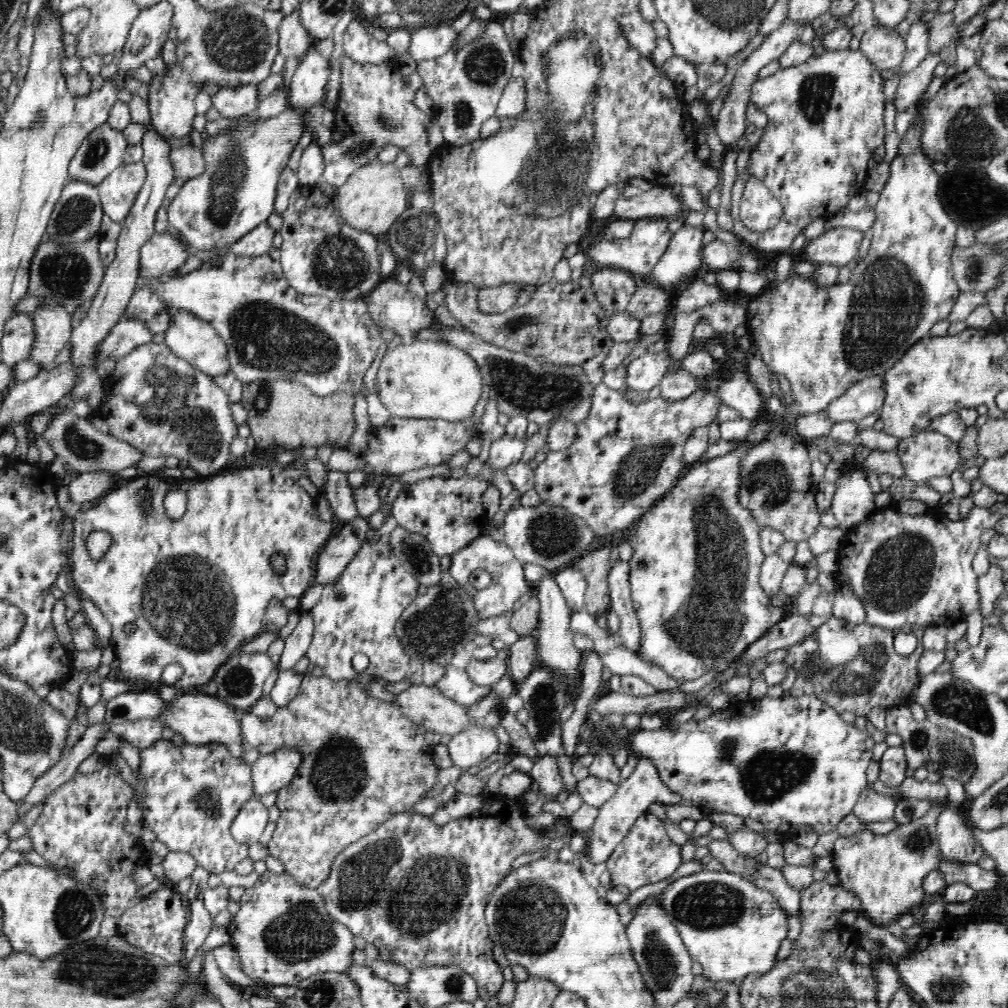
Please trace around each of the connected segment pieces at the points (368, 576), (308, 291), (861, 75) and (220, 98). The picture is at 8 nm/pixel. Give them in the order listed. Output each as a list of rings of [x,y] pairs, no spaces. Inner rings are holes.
[[[379,540],[364,541],[344,572],[324,585],[320,601],[310,611],[314,636],[306,653],[309,662],[320,666],[332,680],[350,680],[360,675],[352,665],[352,658],[366,654],[369,665],[364,672],[368,676],[382,678],[384,682],[421,684],[423,664],[404,653],[395,632],[396,622],[419,596],[418,588],[418,580],[402,567],[390,545]]]
[[[316,186],[298,187],[292,192],[287,209],[282,214],[281,234],[283,237],[280,246],[281,267],[290,286],[296,292],[306,295],[324,295],[330,300],[354,299],[358,296],[367,296],[384,279],[380,271],[380,252],[378,239],[368,232],[351,228],[339,212],[338,199],[322,195]]]
[[[851,49],[828,51],[812,56],[796,66],[777,70],[768,78],[758,79],[751,89],[751,102],[756,109],[764,112],[769,119],[765,134],[760,143],[750,150],[746,170],[731,188],[731,216],[734,222],[732,233],[747,246],[759,251],[788,253],[792,242],[802,234],[809,224],[817,218],[832,218],[847,211],[852,196],[864,192],[870,173],[868,162],[875,150],[885,144],[885,95],[881,72],[864,56],[860,50]],[[752,177],[762,184],[778,199],[784,216],[776,226],[769,230],[754,232],[744,226],[740,219],[745,182]]]
[[[258,86],[221,87],[216,94],[210,94],[212,107],[223,118],[233,119],[256,113],[256,90]]]

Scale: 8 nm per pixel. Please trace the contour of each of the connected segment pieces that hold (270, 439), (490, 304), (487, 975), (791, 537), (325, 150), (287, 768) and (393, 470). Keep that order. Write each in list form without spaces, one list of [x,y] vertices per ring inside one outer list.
[[[259,380],[243,383],[242,406],[247,410],[247,424],[257,447],[281,446],[292,452],[304,448],[304,444],[319,448],[332,444],[334,448],[344,449],[350,444],[354,434],[353,412],[355,398],[353,394],[338,392],[328,396],[314,394],[305,384],[292,380]]]
[[[500,284],[500,286],[479,289],[477,294],[478,310],[484,314],[502,314],[516,305],[522,284]]]
[[[498,794],[492,800],[485,798],[485,804],[481,809],[476,809],[471,814],[457,818],[445,825],[436,825],[431,817],[415,813],[415,812],[402,812],[394,814],[392,818],[388,818],[384,824],[381,824],[376,830],[368,833],[360,838],[356,843],[349,845],[344,851],[340,852],[332,863],[331,870],[328,878],[324,882],[318,885],[317,891],[322,895],[324,899],[327,911],[330,916],[336,921],[342,923],[348,927],[352,934],[362,936],[366,938],[367,942],[374,944],[379,950],[378,958],[384,959],[384,961],[392,961],[396,964],[404,966],[404,968],[411,971],[412,969],[426,965],[431,966],[459,966],[464,968],[464,972],[467,972],[476,981],[480,996],[487,1001],[492,996],[498,994],[502,983],[505,981],[502,975],[502,967],[494,960],[493,953],[493,940],[490,938],[490,931],[488,923],[485,921],[485,908],[488,900],[486,897],[492,893],[497,887],[502,878],[506,878],[510,874],[510,864],[524,853],[534,853],[539,850],[546,849],[553,840],[563,839],[564,836],[577,834],[575,830],[570,827],[567,816],[559,813],[556,815],[556,822],[551,824],[551,827],[555,826],[555,831],[546,831],[546,827],[542,829],[534,829],[531,825],[526,823],[528,816],[522,814],[522,809],[525,804],[518,802],[515,797],[508,798]]]
[[[781,433],[760,441],[748,449],[741,460],[741,481],[737,492],[739,503],[756,519],[760,527],[772,527],[783,533],[786,541],[798,543],[801,540],[808,540],[814,534],[816,527],[820,525],[820,513],[816,506],[818,487],[812,481],[811,464],[807,444],[792,435]]]
[[[345,53],[334,64],[341,66],[342,85],[334,108],[333,128],[342,138],[330,146],[321,146],[325,182],[339,188],[362,166],[378,161],[383,147],[388,145],[406,152],[414,166],[426,167],[433,152],[427,142],[431,116],[416,106],[416,91],[423,87],[417,71],[405,79],[397,64],[356,62]]]
[[[274,750],[272,753],[260,754],[251,764],[252,790],[254,797],[264,796],[268,792],[279,791],[288,786],[295,777],[296,769],[302,760],[299,750]]]
[[[391,416],[389,420],[378,428],[376,435],[369,440],[368,447],[365,451],[364,459],[368,463],[368,467],[371,466],[373,468],[373,472],[388,472],[392,476],[398,476],[400,474],[404,474],[404,472],[408,472],[409,470],[418,470],[418,468],[426,468],[426,466],[436,466],[437,464],[443,464],[448,462],[449,458],[456,454],[459,450],[466,448],[466,444],[472,440],[472,436],[474,436],[474,431],[472,431],[471,426],[473,425],[472,416],[470,418],[463,418],[460,422],[448,422],[442,419],[417,419],[417,418],[400,418]]]

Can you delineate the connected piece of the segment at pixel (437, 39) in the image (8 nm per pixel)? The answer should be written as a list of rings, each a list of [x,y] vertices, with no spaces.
[[[447,22],[437,26],[422,26],[410,30],[411,41],[408,53],[416,61],[436,58],[454,44],[456,31]]]

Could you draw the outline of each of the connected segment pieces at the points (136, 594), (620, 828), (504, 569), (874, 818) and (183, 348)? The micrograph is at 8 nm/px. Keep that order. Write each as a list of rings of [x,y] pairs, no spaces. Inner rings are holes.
[[[287,459],[276,460],[272,465],[267,467],[252,467],[236,469],[232,474],[225,475],[214,474],[206,478],[195,480],[160,480],[160,478],[144,478],[143,474],[136,476],[130,480],[123,480],[118,486],[110,490],[108,494],[102,496],[93,503],[91,508],[86,511],[79,511],[76,514],[74,525],[73,547],[69,551],[70,572],[72,572],[72,580],[76,588],[80,590],[82,595],[88,596],[90,601],[102,611],[106,619],[112,625],[111,647],[116,656],[117,674],[116,678],[122,680],[148,680],[148,682],[156,682],[162,676],[162,670],[168,664],[180,664],[184,668],[184,674],[175,682],[174,686],[181,691],[189,686],[200,686],[211,681],[217,670],[223,665],[230,656],[235,654],[239,648],[248,640],[258,637],[264,629],[265,613],[268,606],[275,600],[282,603],[286,598],[302,599],[307,589],[314,584],[316,578],[316,564],[318,560],[318,552],[327,543],[332,536],[332,523],[325,522],[320,519],[316,511],[316,498],[313,499],[308,492],[300,487],[296,480],[307,476],[307,469],[296,469]],[[145,488],[149,490],[149,499],[147,504],[150,505],[152,512],[144,513],[142,511],[142,499],[138,497],[138,490]],[[172,491],[184,491],[187,496],[187,509],[181,516],[170,515],[166,513],[164,498],[166,493]],[[104,531],[110,534],[112,544],[108,548],[106,555],[98,561],[89,558],[87,552],[87,538],[90,532]],[[275,555],[284,555],[286,559],[286,572],[279,576],[271,566],[271,559]],[[128,623],[136,625],[136,631],[128,635],[124,632],[124,626]]]
[[[640,757],[629,777],[621,780],[614,796],[598,809],[598,815],[591,829],[593,836],[588,836],[588,852],[586,855],[589,861],[599,869],[604,867],[614,850],[624,841],[624,838],[627,838],[636,819],[642,813],[647,812],[653,802],[678,804],[682,799],[682,796],[672,792],[660,780],[660,775],[653,762],[649,758]]]
[[[482,534],[470,542],[468,546],[457,550],[451,557],[449,574],[456,580],[461,589],[471,596],[481,620],[496,615],[504,615],[507,619],[510,619],[516,607],[525,598],[534,594],[533,585],[525,579],[522,562],[516,559],[514,551],[505,541],[494,542],[489,536]],[[478,568],[484,569],[492,577],[490,586],[485,590],[476,590],[476,588],[470,586],[468,578]]]
[[[870,785],[861,792],[859,800],[855,802],[852,813],[863,824],[892,820],[897,801],[898,798],[878,794]]]
[[[169,307],[169,318],[171,318],[171,321],[164,336],[165,343],[174,354],[189,363],[194,369],[211,377],[230,371],[230,362],[227,360],[227,344],[220,338],[216,329],[210,326],[210,323],[192,313],[171,307]]]

